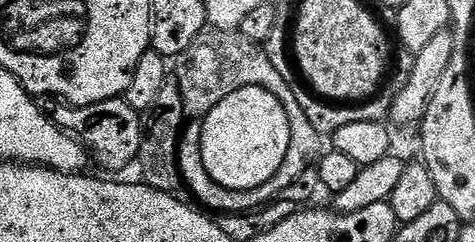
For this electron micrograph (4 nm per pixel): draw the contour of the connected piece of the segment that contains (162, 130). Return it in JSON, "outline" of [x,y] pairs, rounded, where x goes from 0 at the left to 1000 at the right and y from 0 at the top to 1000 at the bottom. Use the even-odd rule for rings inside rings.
{"outline":[[[371,331],[347,339],[335,376],[335,397],[326,397],[326,430],[303,475],[293,640],[293,690],[297,686],[297,719],[305,731],[299,736],[303,764],[318,773],[320,785],[360,802],[379,835],[398,835],[402,818],[381,736],[377,678],[381,554],[394,517],[389,438],[394,438],[394,409],[381,388]]]}

